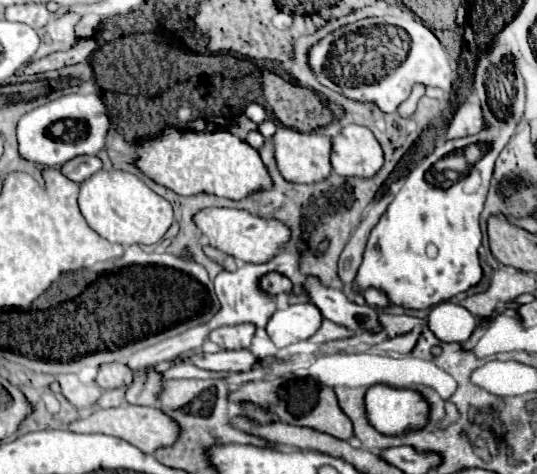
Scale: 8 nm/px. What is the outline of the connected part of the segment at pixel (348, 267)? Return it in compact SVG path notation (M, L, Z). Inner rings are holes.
M384 198L380 202L376 202L372 206L372 210L364 216L364 220L360 222L360 226L354 230L352 238L348 240L344 252L340 254L340 262L338 262L338 278L342 282L342 286L350 284L354 278L356 278L356 272L360 268L360 262L362 262L362 254L364 254L364 246L366 246L366 240L370 236L370 230L376 226L376 222L380 220L380 216L384 214L386 206L388 206L390 198Z

